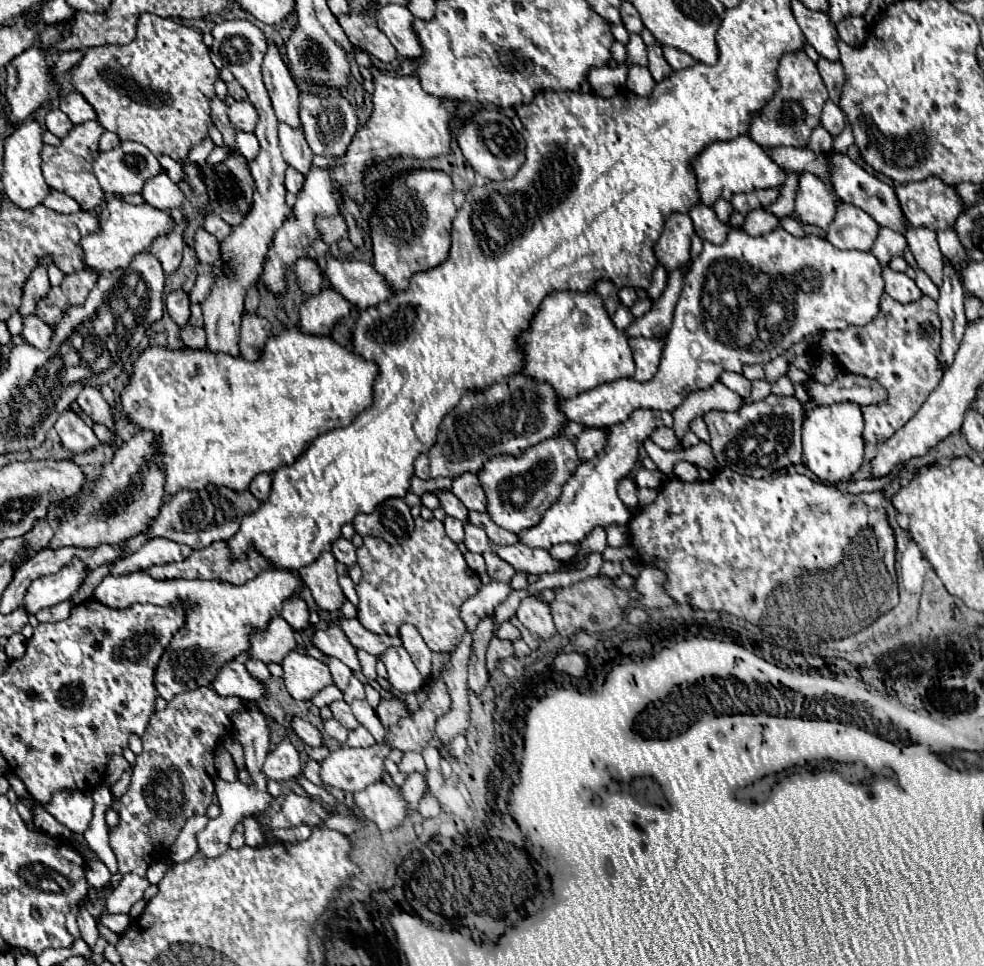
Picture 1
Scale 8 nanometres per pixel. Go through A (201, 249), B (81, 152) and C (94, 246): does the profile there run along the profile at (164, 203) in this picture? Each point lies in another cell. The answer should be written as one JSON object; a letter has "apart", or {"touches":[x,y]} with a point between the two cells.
{"A":"apart","B":"apart","C":{"touches":[155,208]}}

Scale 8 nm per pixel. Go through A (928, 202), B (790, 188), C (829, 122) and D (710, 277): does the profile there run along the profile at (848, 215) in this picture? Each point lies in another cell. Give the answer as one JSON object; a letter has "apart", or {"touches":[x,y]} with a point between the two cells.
{"A":"apart","B":"apart","C":"apart","D":{"touches":[844,249]}}

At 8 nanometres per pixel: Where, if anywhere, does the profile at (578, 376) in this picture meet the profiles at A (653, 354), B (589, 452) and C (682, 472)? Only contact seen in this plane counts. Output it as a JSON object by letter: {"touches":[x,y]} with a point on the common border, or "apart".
{"A":{"touches":[632,357]},"B":"apart","C":"apart"}

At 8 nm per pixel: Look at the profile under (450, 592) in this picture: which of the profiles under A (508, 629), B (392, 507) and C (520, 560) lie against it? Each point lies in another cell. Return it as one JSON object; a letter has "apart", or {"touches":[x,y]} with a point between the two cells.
{"A":"apart","B":{"touches":[388,542]},"C":"apart"}

